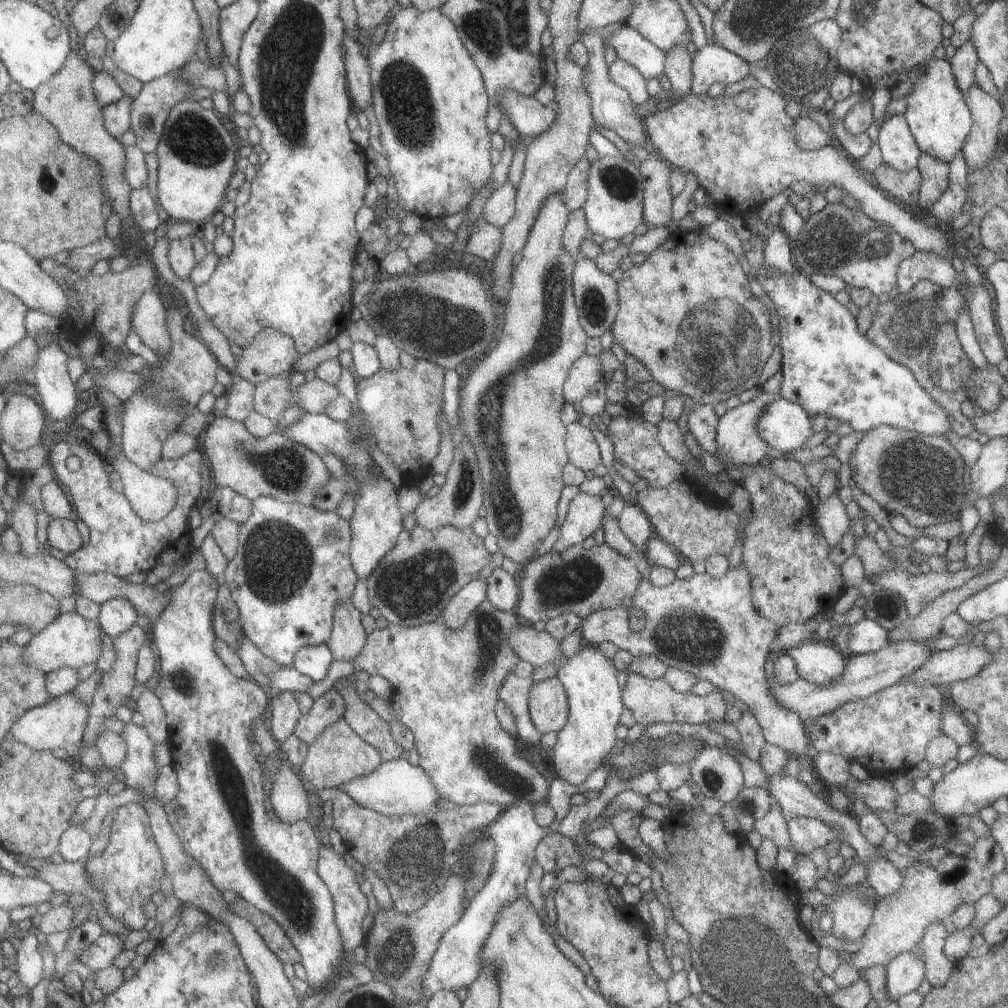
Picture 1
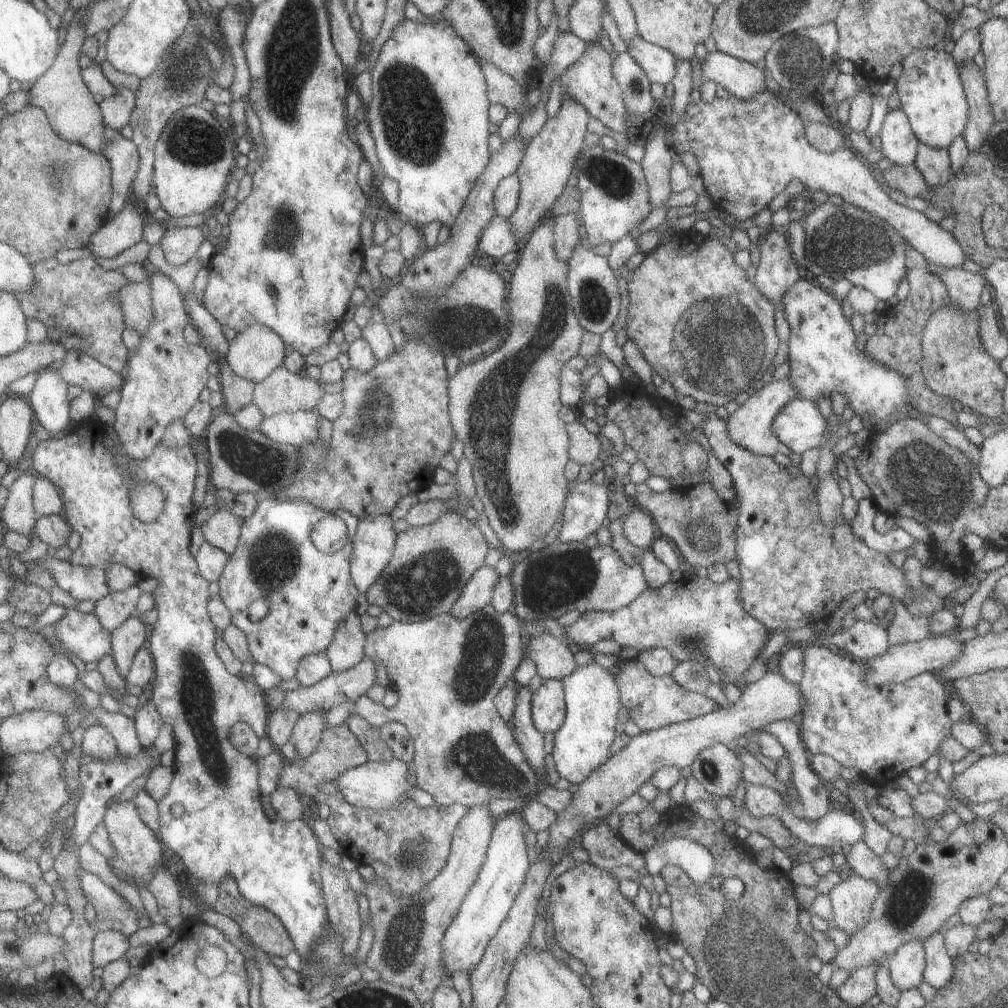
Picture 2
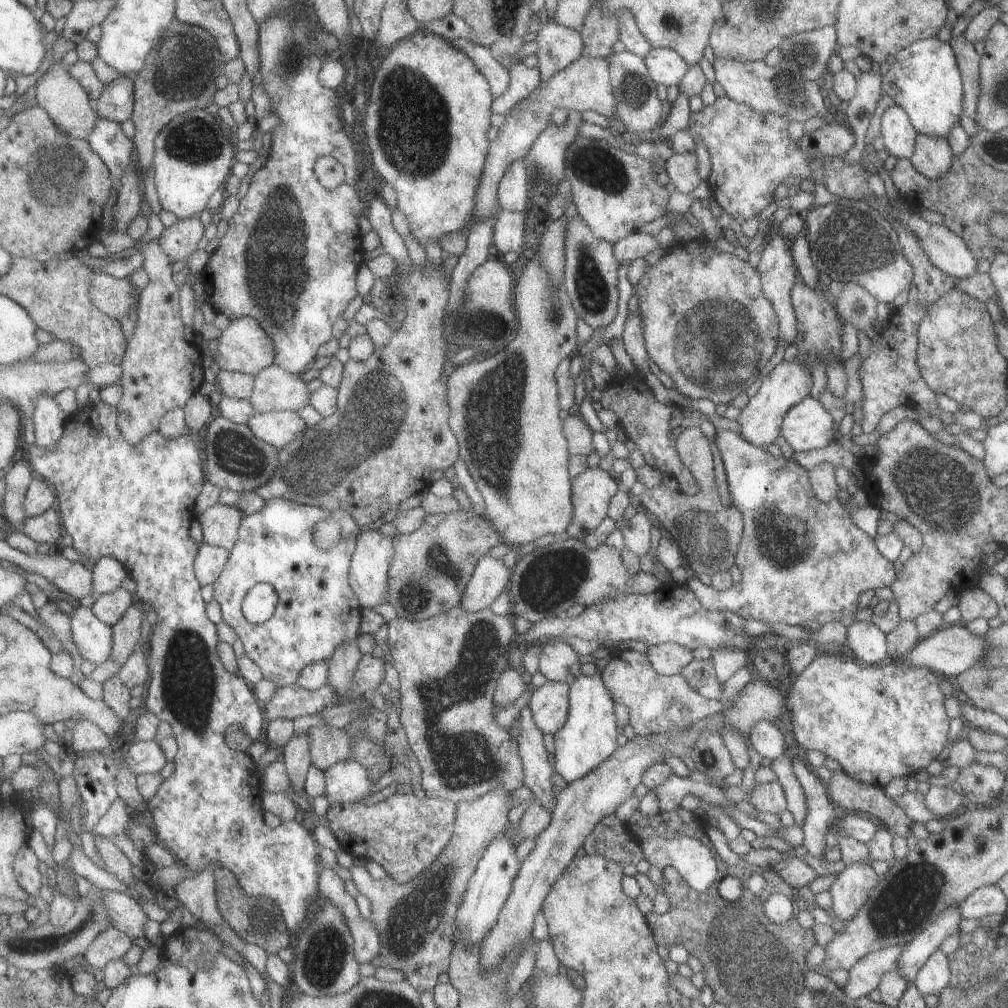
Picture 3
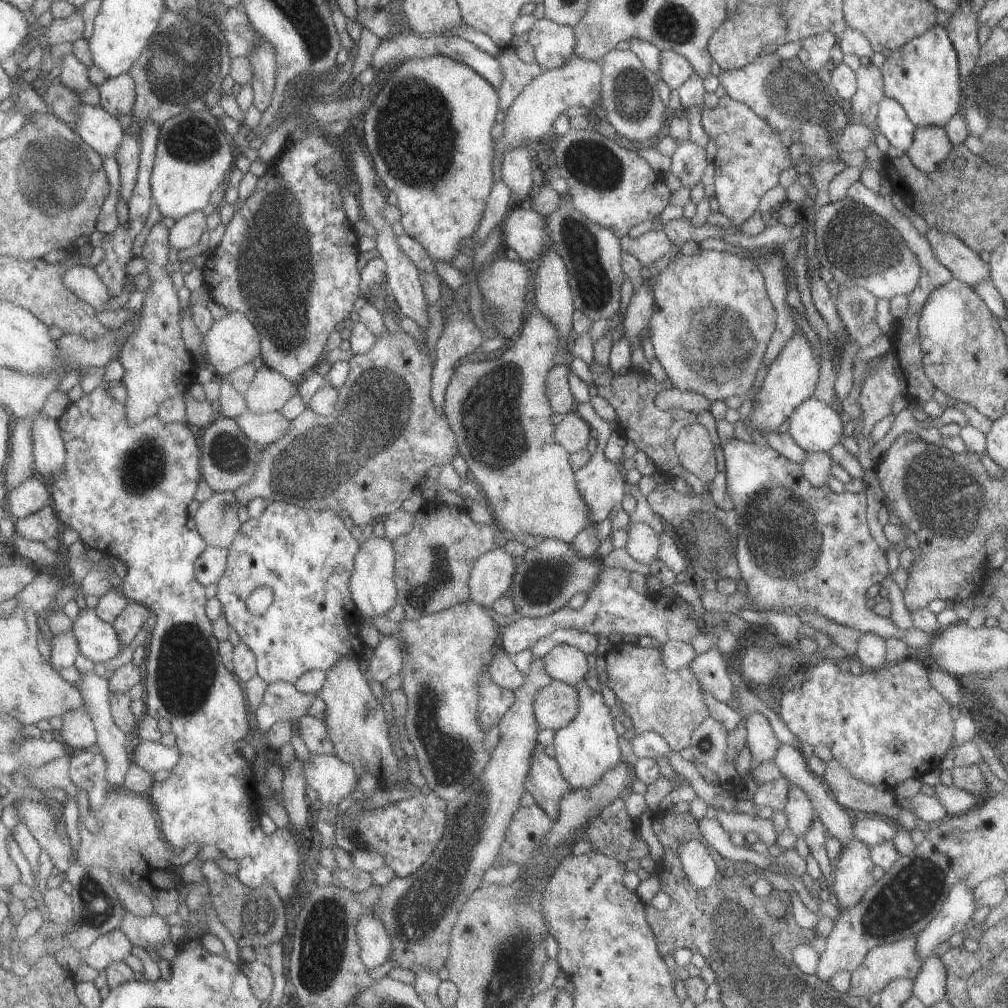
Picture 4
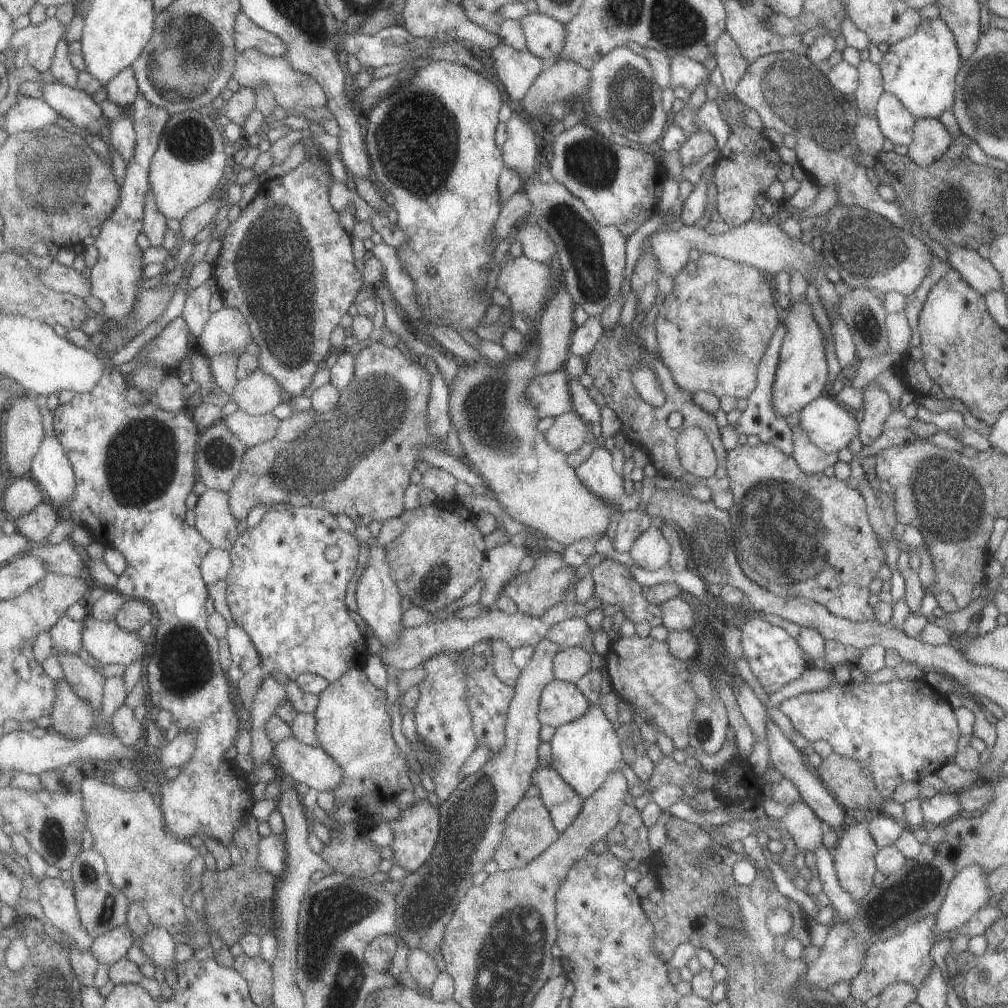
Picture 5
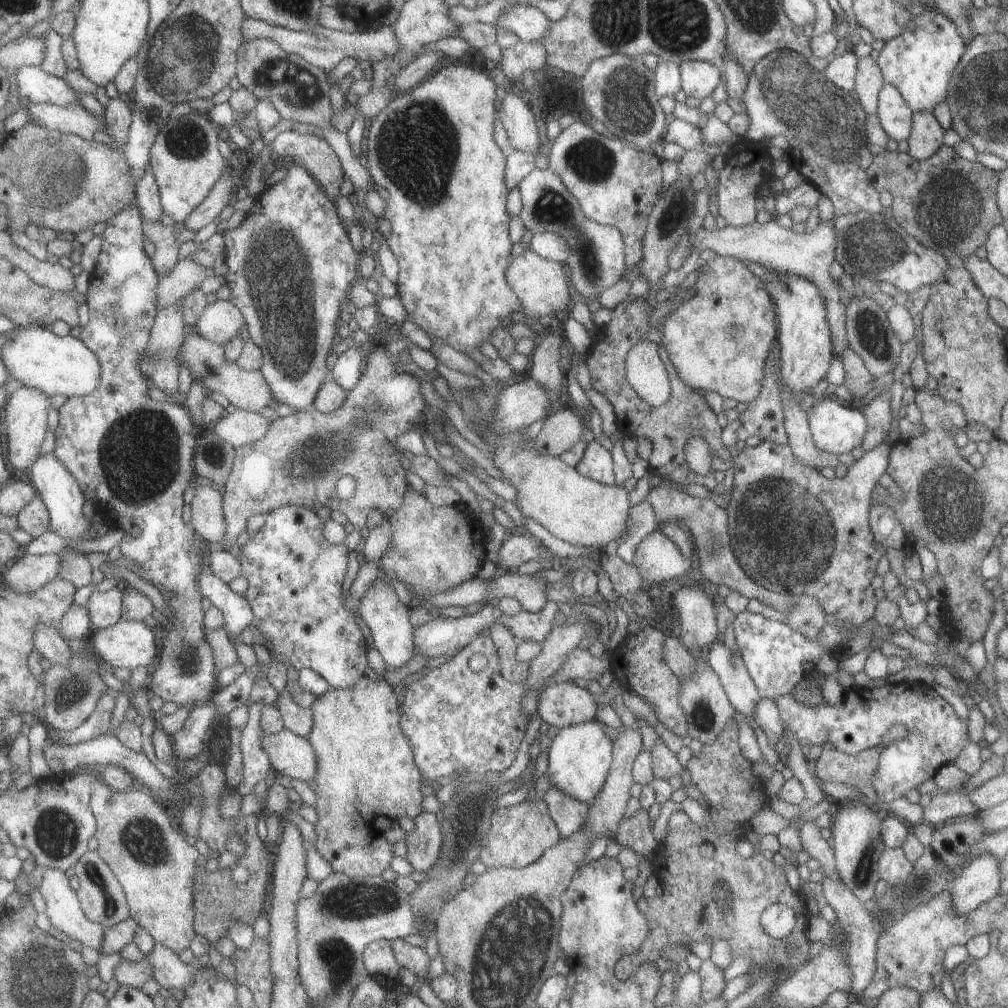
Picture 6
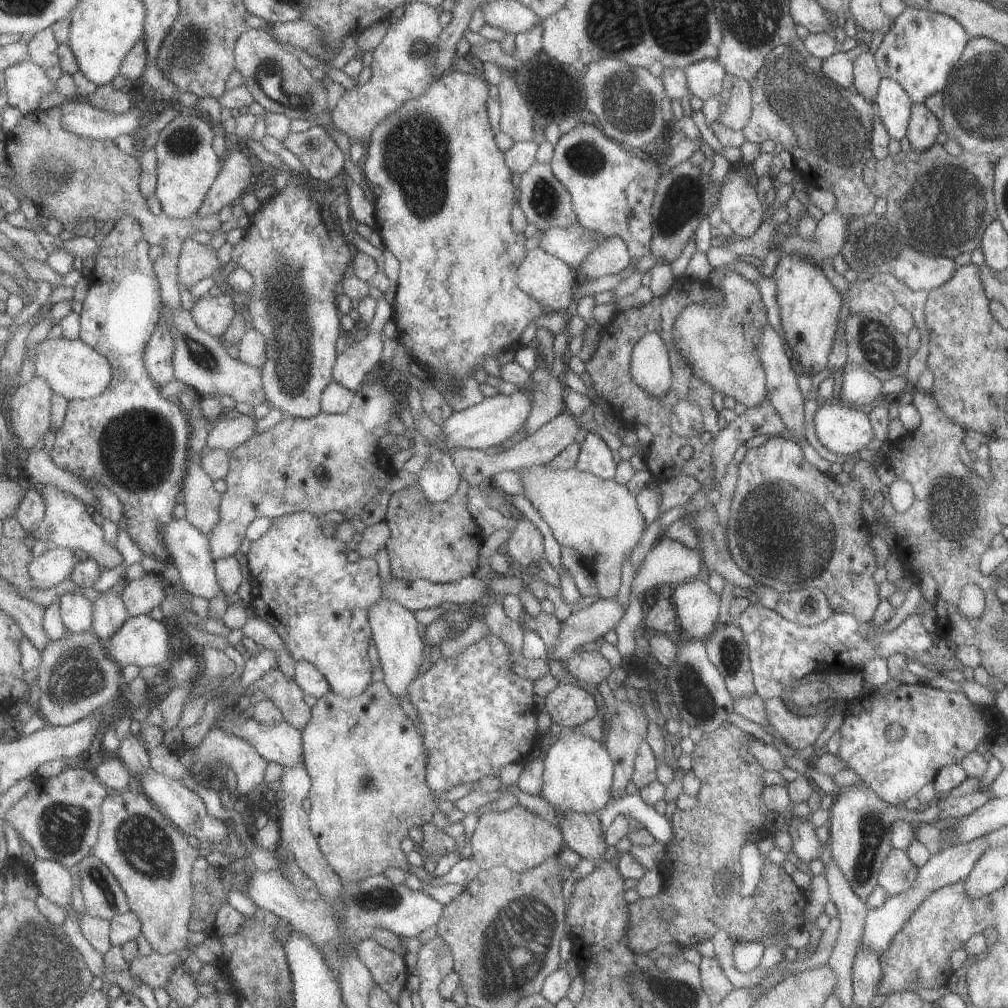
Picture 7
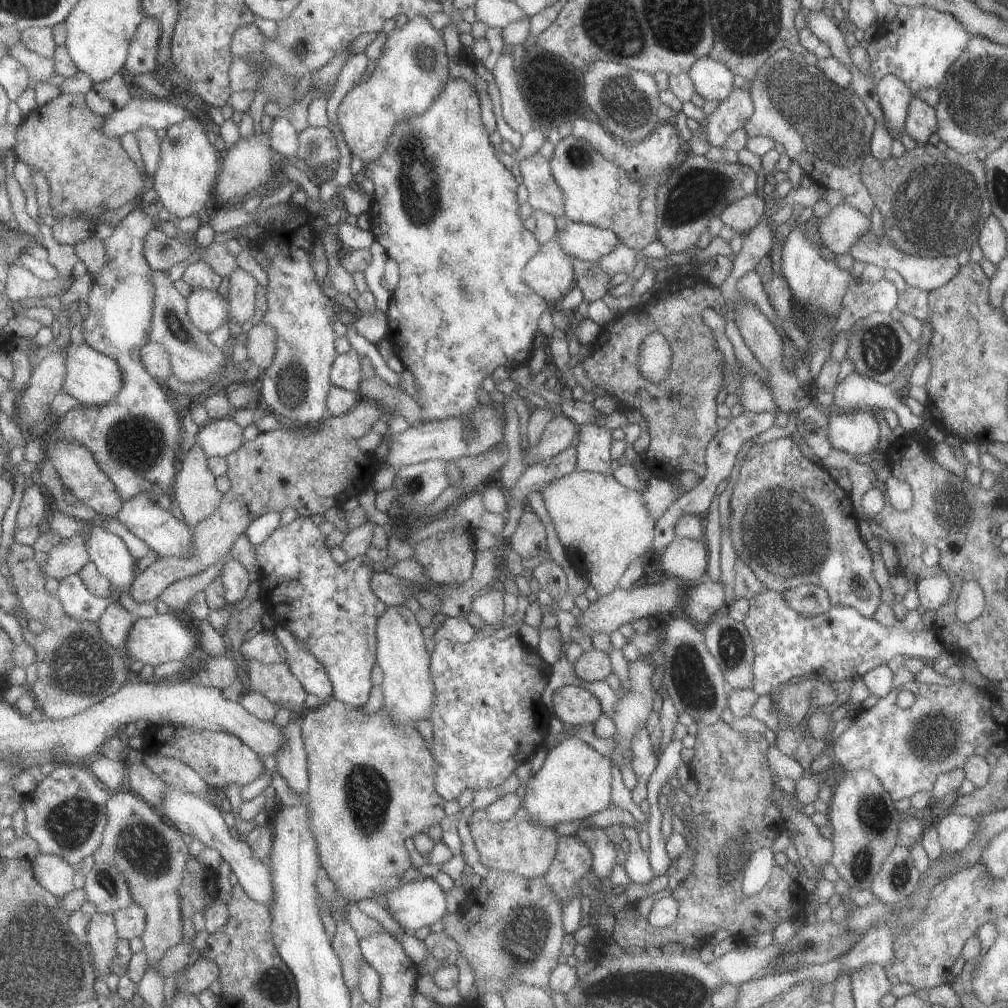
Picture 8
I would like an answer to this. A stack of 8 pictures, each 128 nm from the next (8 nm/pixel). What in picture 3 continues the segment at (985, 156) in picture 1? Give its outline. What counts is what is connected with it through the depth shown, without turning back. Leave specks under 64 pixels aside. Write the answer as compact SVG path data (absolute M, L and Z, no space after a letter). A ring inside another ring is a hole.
M962 34L949 39L949 46L956 58L956 67L962 84L962 111L959 126L968 137L975 136L980 128L975 120L976 102L980 93L978 66L980 56L975 53L973 45Z

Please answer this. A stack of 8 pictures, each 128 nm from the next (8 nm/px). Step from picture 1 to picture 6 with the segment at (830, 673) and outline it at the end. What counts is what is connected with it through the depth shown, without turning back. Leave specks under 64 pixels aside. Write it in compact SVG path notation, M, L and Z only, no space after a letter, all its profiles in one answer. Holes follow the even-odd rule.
M903 680L881 687L853 687L844 693L837 704L822 701L817 705L796 702L792 693L774 698L782 728L789 729L799 745L831 744L839 752L856 755L865 749L877 747L881 736L893 724L905 727L905 737L880 748L878 761L870 784L881 802L903 797L911 788L934 775L945 763L953 763L959 751L969 742L966 721L955 716L953 707L942 693L923 682Z

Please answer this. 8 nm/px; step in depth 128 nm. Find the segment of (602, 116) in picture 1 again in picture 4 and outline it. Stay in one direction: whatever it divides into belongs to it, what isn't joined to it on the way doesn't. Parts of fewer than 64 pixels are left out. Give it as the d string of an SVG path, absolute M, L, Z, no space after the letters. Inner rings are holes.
M573 54L565 64L556 69L542 70L526 84L504 111L502 133L495 139L494 144L494 180L499 178L502 154L513 147L527 146L533 139L548 134L554 118L563 110L571 106L585 106L594 112L600 111L601 75L601 67L596 61L586 61Z

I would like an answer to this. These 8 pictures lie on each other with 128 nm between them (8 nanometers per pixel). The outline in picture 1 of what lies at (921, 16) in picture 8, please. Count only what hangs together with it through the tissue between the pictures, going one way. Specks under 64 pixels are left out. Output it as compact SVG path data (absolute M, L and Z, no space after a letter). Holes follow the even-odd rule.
M931 57L918 65L922 71L907 95L905 112L909 132L921 153L947 163L962 149L971 126L964 96L957 90L949 62Z

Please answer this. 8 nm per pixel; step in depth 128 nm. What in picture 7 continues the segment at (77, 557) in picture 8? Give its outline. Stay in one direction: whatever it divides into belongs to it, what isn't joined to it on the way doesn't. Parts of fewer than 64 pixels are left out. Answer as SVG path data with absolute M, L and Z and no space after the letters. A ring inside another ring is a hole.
M51 545L30 562L28 571L35 590L53 588L70 578L71 571L80 563L73 551L69 547Z

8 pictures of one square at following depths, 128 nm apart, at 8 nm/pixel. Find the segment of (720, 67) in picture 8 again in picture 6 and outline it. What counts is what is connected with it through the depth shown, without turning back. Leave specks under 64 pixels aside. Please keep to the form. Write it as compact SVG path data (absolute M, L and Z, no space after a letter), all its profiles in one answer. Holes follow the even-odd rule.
M683 61L677 64L680 74L680 90L687 97L701 100L711 94L720 81L720 68L703 61Z

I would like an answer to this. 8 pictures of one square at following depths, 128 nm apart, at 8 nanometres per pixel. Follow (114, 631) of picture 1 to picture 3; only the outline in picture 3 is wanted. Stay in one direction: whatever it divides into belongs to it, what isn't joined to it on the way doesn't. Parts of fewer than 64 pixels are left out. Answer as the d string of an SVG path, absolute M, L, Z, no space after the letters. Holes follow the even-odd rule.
M119 587L113 592L97 597L92 609L104 623L115 626L135 601L136 596L133 593Z

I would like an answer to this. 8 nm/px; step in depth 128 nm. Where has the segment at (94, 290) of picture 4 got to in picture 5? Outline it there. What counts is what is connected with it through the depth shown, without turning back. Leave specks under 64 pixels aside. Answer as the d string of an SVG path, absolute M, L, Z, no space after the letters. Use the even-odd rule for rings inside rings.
M56 260L45 268L34 268L40 279L51 288L62 293L71 293L79 298L92 295L92 282L81 271L65 266Z

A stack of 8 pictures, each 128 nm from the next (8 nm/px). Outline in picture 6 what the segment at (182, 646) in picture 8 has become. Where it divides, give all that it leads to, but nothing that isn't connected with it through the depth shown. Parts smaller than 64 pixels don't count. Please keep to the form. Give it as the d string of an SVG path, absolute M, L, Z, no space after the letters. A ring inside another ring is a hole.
M122 618L117 624L93 631L90 641L97 657L106 662L107 668L125 667L135 670L157 662L155 634L143 621L128 621Z

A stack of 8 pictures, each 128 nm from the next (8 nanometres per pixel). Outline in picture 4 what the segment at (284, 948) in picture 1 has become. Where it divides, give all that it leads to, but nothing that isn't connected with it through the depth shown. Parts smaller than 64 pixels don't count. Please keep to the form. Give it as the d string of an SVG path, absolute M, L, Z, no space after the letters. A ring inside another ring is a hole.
M206 861L202 866L210 888L213 906L216 908L220 919L228 926L231 934L238 940L239 946L256 947L281 942L287 934L287 916L285 916L285 904L277 889L270 884L260 887L248 887L241 882L236 875L228 875L219 869L217 863Z

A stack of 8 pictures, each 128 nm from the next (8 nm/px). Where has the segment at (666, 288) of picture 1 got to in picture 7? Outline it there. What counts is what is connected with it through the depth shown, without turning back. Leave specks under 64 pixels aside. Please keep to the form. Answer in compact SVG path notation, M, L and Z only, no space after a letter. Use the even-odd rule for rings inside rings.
M720 268L718 284L723 295L717 306L693 303L683 307L672 322L672 342L692 373L715 393L733 398L746 408L766 398L764 370L756 353L758 336L766 326L766 310L755 283L737 271Z

